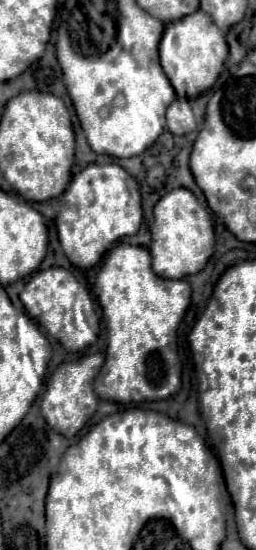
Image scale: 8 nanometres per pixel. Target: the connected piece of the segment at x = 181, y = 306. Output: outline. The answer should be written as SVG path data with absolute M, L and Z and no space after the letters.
M121 243L113 247L92 286L107 323L105 363L95 379L101 399L115 403L159 401L181 387L181 363L177 355L177 327L189 307L191 287L187 281L161 279L151 269L145 247Z

